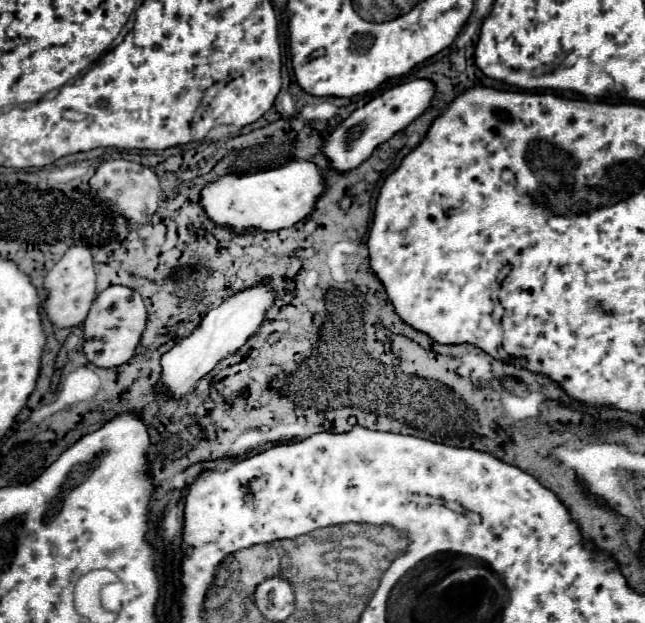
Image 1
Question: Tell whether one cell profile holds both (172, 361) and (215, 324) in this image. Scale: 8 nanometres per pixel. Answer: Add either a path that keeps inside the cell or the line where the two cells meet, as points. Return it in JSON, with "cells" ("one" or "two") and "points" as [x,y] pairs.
{"cells":"one","points":[[197,348]]}

